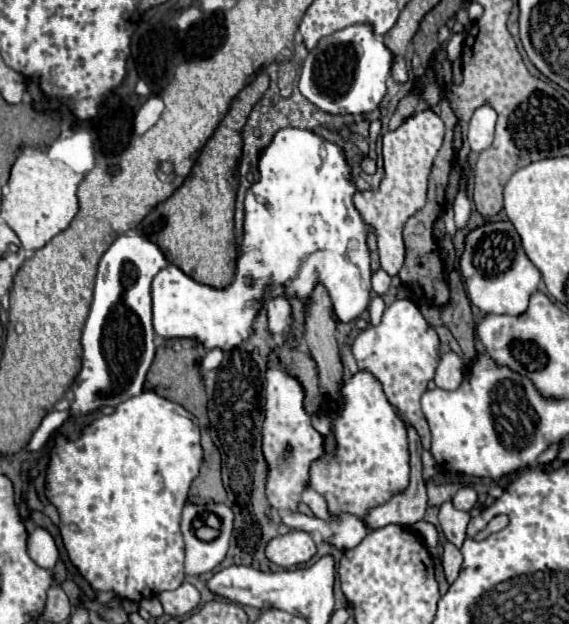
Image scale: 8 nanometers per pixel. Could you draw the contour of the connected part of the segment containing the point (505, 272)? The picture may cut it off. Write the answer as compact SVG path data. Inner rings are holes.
M487 222L467 236L465 252L461 256L461 276L471 304L485 314L509 316L521 316L527 310L529 300L541 282L541 272L523 252L519 234L511 222Z

